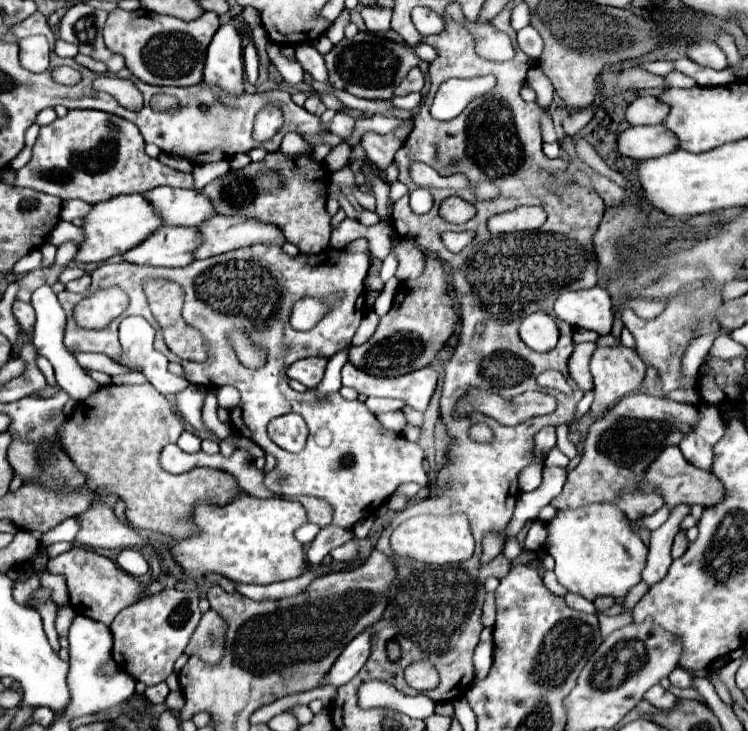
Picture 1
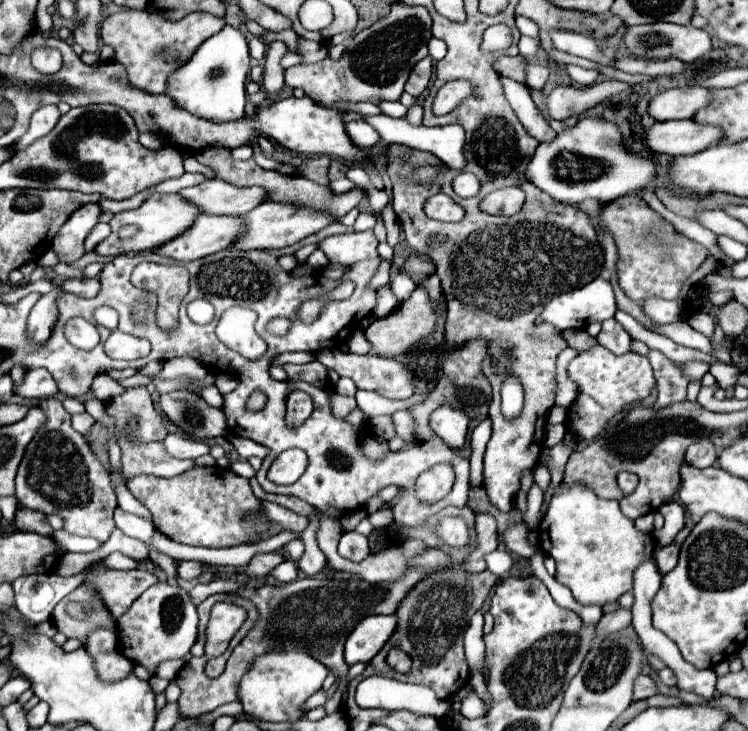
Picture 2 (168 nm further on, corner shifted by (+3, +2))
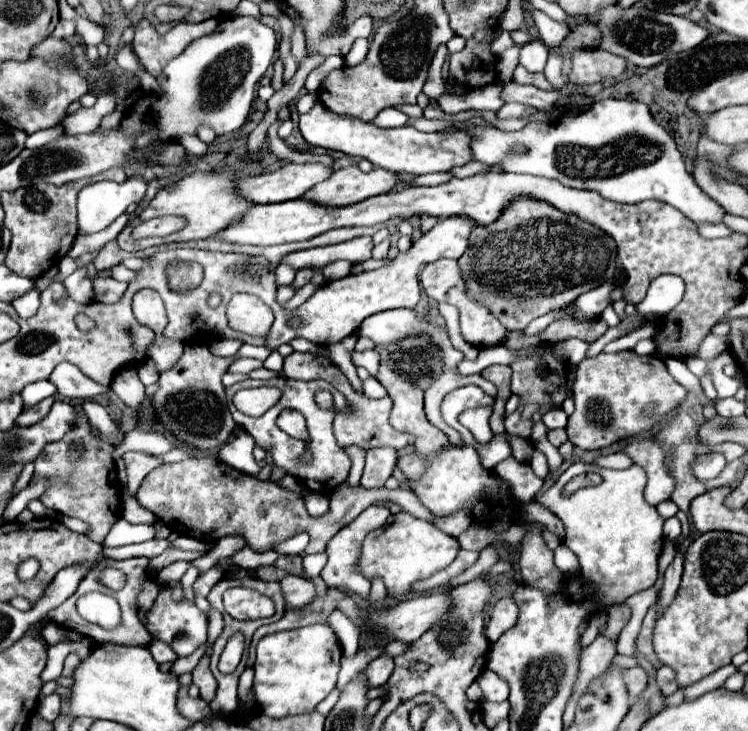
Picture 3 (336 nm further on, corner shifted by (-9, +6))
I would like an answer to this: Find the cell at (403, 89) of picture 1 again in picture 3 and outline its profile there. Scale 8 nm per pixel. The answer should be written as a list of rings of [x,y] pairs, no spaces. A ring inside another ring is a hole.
[[[440,46],[434,54],[434,60],[430,64],[430,70],[428,70],[428,78],[426,78],[426,84],[424,84],[424,94],[430,98],[430,100],[436,100],[440,94],[446,94],[446,82],[442,80],[442,64],[446,60],[446,46]]]

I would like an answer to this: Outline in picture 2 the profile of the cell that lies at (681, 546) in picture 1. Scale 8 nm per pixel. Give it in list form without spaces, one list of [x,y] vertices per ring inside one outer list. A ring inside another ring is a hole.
[[[668,544],[668,546],[658,546],[656,552],[654,552],[654,560],[656,560],[656,566],[658,566],[658,572],[664,576],[668,574],[676,562],[678,562],[678,552],[680,552],[680,546],[676,544]]]

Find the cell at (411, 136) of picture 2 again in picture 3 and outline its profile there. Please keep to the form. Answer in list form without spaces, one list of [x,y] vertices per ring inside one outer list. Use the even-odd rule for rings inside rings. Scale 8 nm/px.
[[[610,98],[594,102],[588,112],[576,118],[562,118],[546,124],[530,122],[518,132],[502,132],[494,126],[440,130],[440,134],[450,132],[464,132],[470,136],[470,150],[476,162],[488,166],[502,162],[506,172],[554,178],[564,186],[594,190],[600,196],[622,204],[638,204],[650,198],[660,200],[678,208],[696,224],[720,224],[726,216],[724,208],[720,208],[720,204],[716,204],[716,200],[712,200],[686,172],[682,154],[672,136],[654,122],[648,106],[642,102]],[[512,144],[524,144],[528,152],[522,156],[508,156]]]

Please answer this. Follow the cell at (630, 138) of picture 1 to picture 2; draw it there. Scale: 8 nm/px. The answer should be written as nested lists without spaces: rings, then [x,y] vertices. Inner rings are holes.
[[[694,120],[656,122],[646,130],[646,146],[656,154],[696,154],[720,140],[722,130],[718,126],[698,124]]]

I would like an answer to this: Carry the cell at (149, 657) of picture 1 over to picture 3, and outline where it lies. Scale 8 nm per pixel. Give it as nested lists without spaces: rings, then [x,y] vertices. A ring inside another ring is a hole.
[[[164,588],[158,594],[154,606],[146,612],[146,630],[160,642],[168,644],[178,656],[190,656],[208,638],[208,618],[194,602],[190,602],[188,598],[174,600],[172,588]]]

